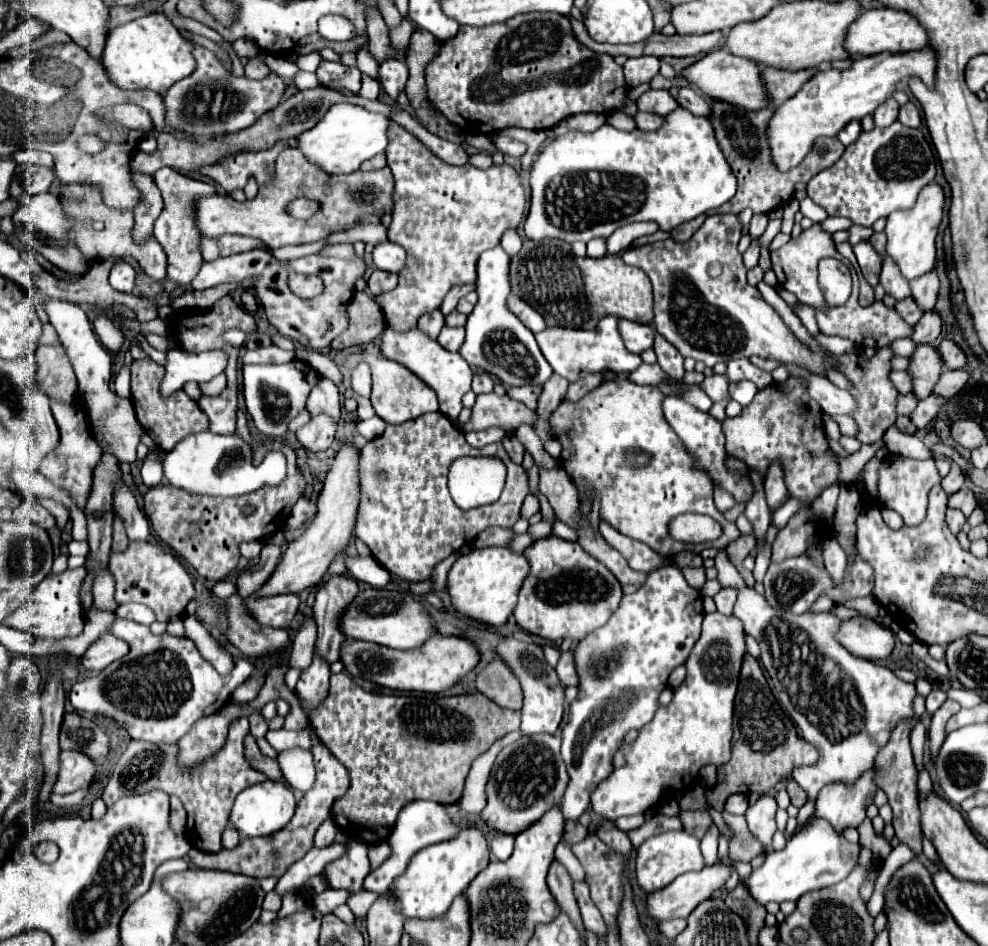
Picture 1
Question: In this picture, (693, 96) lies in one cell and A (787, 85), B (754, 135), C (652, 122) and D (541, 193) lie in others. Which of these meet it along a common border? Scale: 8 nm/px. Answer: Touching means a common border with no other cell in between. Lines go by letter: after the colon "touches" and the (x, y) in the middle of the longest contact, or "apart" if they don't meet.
A: apart
B: touches (710, 109)
C: apart
D: touches (692, 112)

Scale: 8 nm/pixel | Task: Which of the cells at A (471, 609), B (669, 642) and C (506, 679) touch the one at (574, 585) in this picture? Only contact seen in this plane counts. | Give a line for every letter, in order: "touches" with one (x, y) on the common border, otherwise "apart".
A: touches (521, 583)
B: touches (603, 625)
C: apart

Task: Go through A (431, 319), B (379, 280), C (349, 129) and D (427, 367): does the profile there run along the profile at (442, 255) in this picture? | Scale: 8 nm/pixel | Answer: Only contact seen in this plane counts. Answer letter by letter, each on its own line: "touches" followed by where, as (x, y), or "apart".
A: touches (425, 313)
B: touches (391, 289)
C: touches (388, 136)
D: touches (401, 331)

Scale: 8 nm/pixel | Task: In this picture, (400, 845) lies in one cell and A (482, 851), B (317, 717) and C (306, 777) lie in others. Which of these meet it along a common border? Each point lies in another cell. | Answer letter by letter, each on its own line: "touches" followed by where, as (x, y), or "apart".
A: touches (419, 850)
B: touches (409, 803)
C: apart

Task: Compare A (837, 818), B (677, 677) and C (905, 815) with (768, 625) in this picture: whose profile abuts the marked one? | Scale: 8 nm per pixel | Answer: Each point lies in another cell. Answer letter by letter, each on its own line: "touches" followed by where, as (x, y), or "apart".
A: touches (842, 783)
B: apart
C: touches (888, 740)

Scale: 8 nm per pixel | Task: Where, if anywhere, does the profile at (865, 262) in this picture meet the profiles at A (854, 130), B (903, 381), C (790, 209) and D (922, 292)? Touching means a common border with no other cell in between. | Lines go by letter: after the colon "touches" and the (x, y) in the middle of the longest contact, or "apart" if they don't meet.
A: apart
B: apart
C: apart
D: apart

